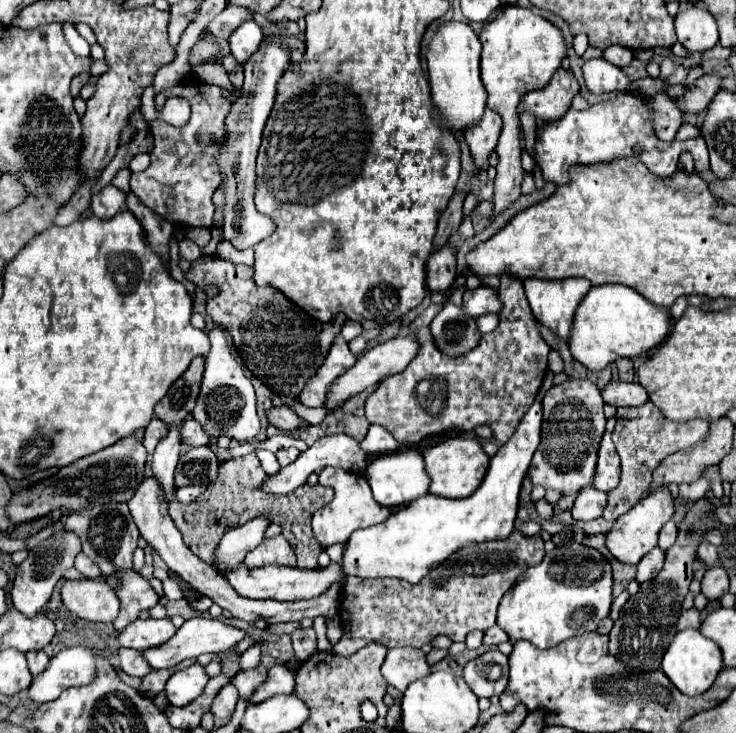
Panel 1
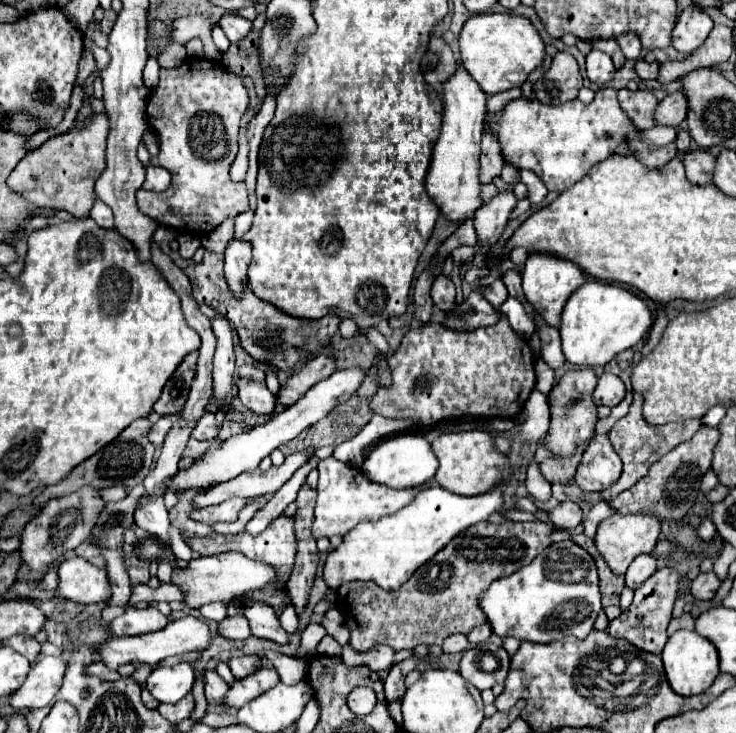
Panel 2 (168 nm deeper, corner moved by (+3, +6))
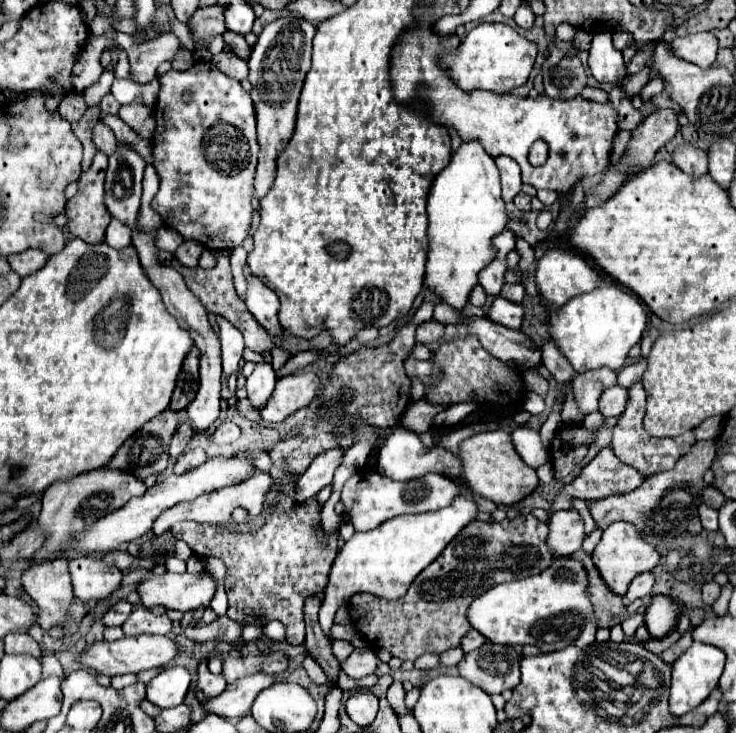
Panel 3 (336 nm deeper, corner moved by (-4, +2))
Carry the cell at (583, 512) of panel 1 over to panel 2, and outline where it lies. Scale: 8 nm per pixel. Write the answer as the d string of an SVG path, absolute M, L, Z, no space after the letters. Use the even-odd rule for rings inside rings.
M563 501L549 513L549 521L559 531L573 529L573 527L577 527L583 521L583 511L581 511L579 503Z

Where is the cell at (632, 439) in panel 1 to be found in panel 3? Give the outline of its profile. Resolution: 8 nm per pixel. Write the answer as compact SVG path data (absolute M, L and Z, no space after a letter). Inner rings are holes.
M636 383L628 389L630 393L630 401L626 405L626 411L622 413L622 417L618 419L616 427L614 427L614 433L612 433L612 451L616 453L616 457L624 463L628 463L630 467L634 467L638 473L642 473L642 477L650 477L654 473L660 473L660 471L668 471L676 465L676 461L688 453L688 449L694 445L696 437L694 437L694 431L688 431L688 433L682 433L678 435L676 439L670 439L670 437L650 437L642 425L642 419L644 419L644 413L646 413L646 391L642 387L642 383Z

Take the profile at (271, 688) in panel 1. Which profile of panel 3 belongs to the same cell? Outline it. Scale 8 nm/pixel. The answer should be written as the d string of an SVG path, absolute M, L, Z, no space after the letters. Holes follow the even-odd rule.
M256 673L250 677L244 677L232 685L212 701L204 703L208 713L216 713L220 717L244 717L250 713L250 707L256 699L256 695L276 683L274 675L268 673Z

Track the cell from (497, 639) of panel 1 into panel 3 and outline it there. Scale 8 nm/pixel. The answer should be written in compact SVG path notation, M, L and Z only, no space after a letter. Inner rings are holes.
M470 629L470 631L466 633L466 637L464 637L464 641L460 643L460 647L462 647L466 653L470 653L470 651L474 651L474 649L480 649L484 643L486 643L486 637L484 637L482 633L478 633L476 629Z

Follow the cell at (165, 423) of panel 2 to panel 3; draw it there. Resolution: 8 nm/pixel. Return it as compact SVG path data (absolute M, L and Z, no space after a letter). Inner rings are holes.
M186 421L186 423L182 423L182 425L176 429L176 433L172 435L172 441L170 441L170 457L178 457L178 455L186 449L190 437L192 437L192 429L190 429L190 425L188 425L188 421Z

